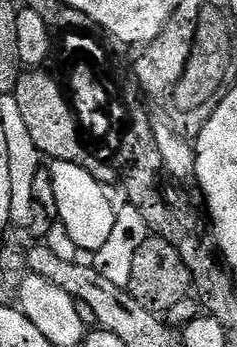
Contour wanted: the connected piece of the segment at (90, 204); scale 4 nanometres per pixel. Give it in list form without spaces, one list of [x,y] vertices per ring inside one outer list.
[[[53,161],[51,167],[52,196],[56,202],[57,219],[66,228],[79,251],[97,253],[111,236],[117,214],[105,192],[107,189],[79,165],[68,161]]]

